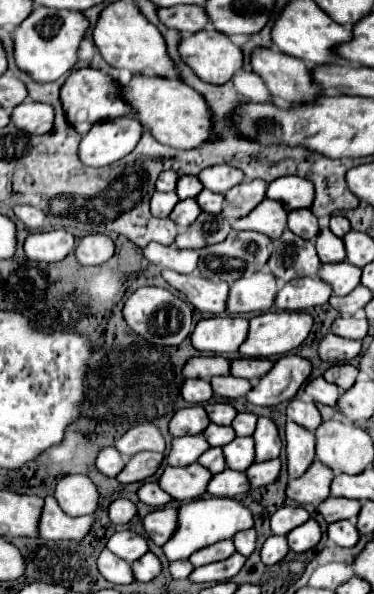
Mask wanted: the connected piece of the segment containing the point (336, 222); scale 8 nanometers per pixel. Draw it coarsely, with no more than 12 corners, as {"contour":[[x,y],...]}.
{"contour":[[342,215],[330,217],[330,231],[344,237],[350,221]]}

